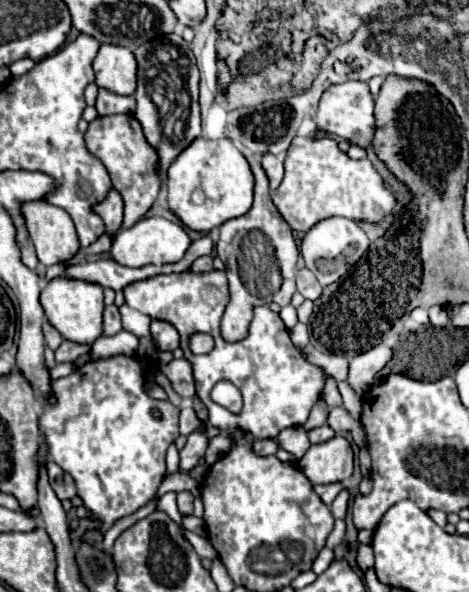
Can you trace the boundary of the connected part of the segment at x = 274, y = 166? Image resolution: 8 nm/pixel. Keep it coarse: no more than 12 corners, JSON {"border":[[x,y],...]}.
{"border":[[262,156],[270,190],[284,178],[284,162],[278,156]]}

